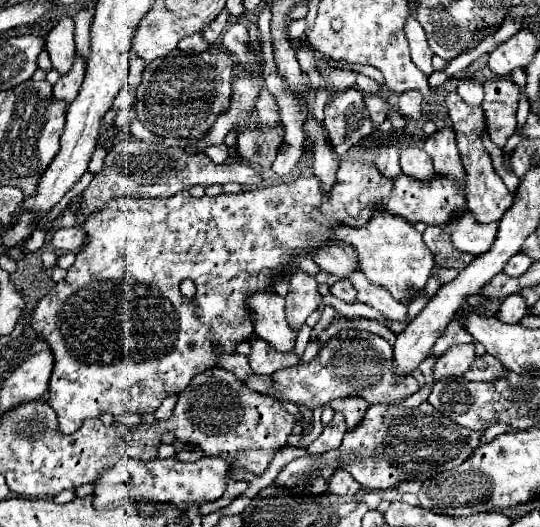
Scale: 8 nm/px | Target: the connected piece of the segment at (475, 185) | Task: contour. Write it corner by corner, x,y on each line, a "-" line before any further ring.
456,92
446,94
446,108
448,108
450,120
452,120
452,128
456,132
456,142
458,142
464,174
466,174
468,212
482,224
498,222
504,216
504,212
512,206
512,194
504,186
502,178
494,172
490,154
482,144
482,134
486,130
484,110
482,110
482,106
468,106

